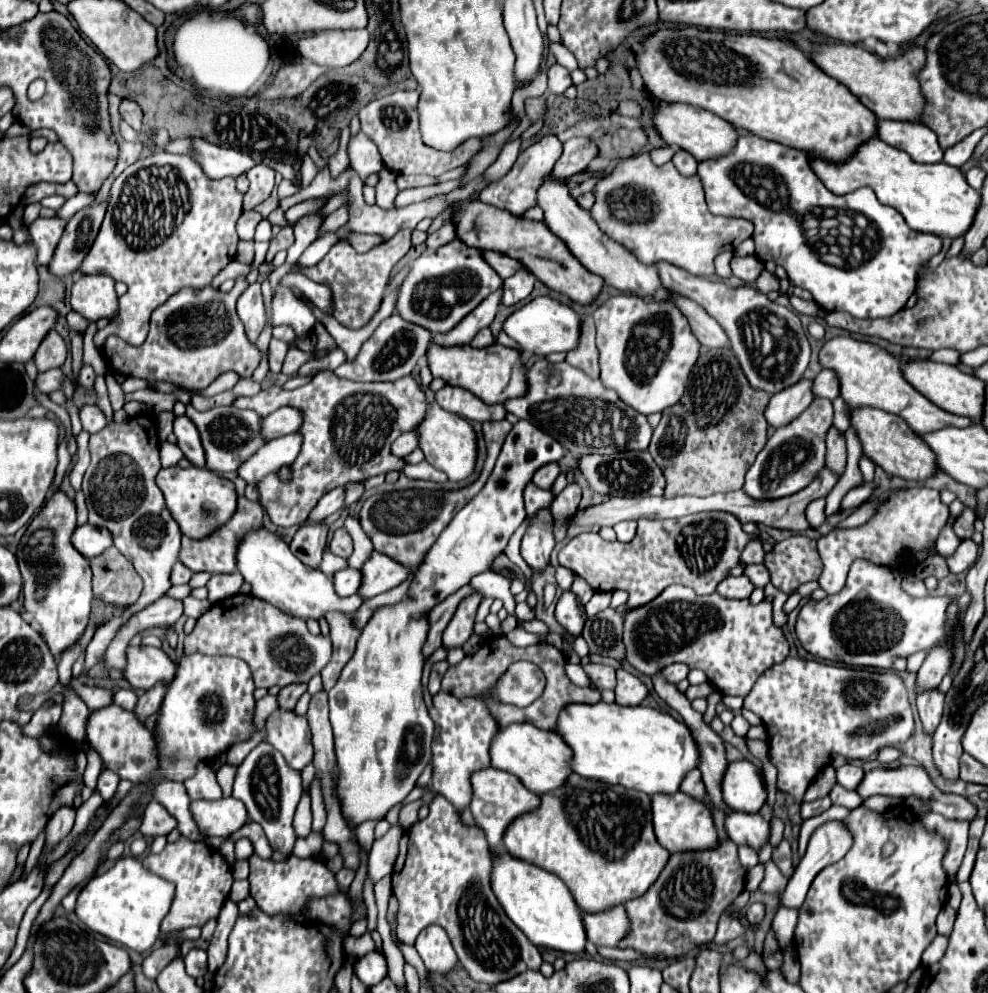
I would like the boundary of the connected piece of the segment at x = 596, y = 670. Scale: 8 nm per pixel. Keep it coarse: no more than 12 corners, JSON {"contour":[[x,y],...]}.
{"contour":[[606,664],[584,666],[600,690],[616,688],[616,674]]}

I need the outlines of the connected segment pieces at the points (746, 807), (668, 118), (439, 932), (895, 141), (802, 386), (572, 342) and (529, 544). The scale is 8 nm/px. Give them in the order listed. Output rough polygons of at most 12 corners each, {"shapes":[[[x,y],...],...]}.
{"shapes":[[[748,760],[728,764],[722,794],[730,810],[758,812],[768,796]],[[688,106],[652,108],[660,138],[698,160],[724,156],[738,134]],[[440,926],[416,938],[428,972],[444,976],[458,964],[450,938]],[[878,120],[876,136],[916,162],[940,162],[936,134],[918,122]],[[812,380],[770,398],[764,412],[770,428],[798,418],[812,402]],[[538,296],[516,310],[504,332],[526,352],[574,350],[582,318]],[[550,508],[530,518],[522,558],[544,570],[556,546]]]}

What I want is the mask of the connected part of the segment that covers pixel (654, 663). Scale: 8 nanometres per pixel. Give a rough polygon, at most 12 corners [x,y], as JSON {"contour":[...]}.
{"contour":[[668,586],[626,612],[626,662],[748,696],[790,652],[770,602]]}

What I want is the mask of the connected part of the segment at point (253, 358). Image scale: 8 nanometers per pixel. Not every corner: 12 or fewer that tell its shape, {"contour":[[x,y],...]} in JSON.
{"contour":[[184,288],[142,346],[104,344],[112,374],[190,390],[262,360],[230,292]]}

